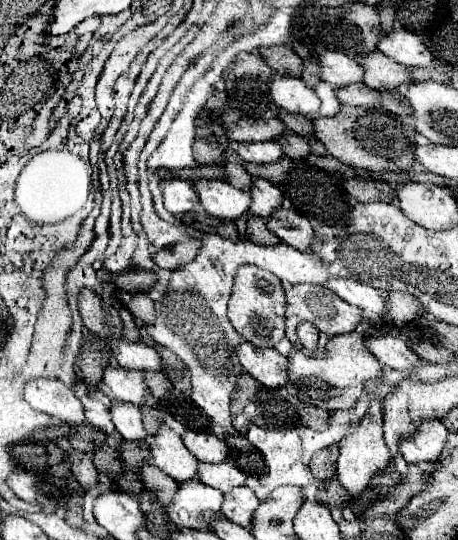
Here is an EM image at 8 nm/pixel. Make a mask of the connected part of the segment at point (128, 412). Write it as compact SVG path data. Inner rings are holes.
M112 401L112 421L126 441L148 441L150 435L142 423L142 411L132 403L114 403Z

